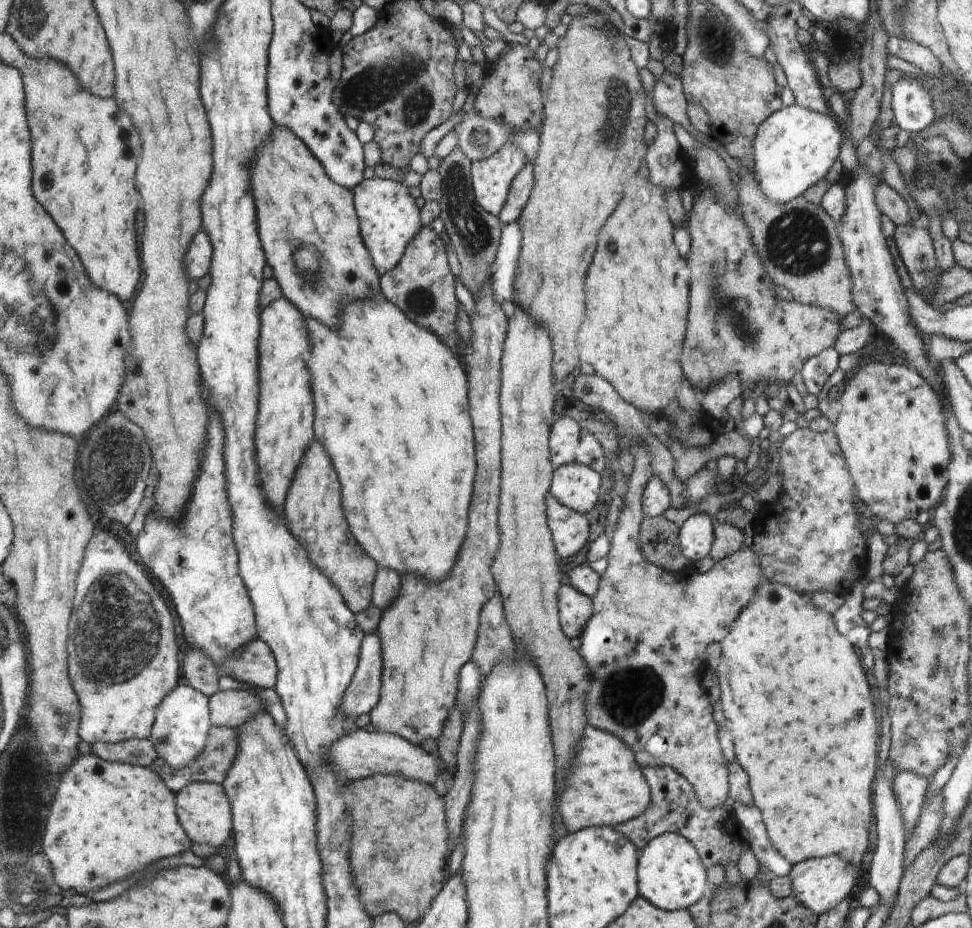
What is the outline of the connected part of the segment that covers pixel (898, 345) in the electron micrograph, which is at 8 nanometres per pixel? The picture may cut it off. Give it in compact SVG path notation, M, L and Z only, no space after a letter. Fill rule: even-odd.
M860 165L858 174L853 176L852 183L845 188L846 210L838 226L838 234L844 245L845 258L848 260L849 270L853 277L853 298L856 309L866 316L880 332L892 350L898 349L904 354L904 359L912 368L929 382L936 394L942 397L947 394L944 389L940 372L927 352L924 351L924 343L919 337L917 328L911 321L909 313L909 300L903 290L904 284L898 276L894 259L890 254L887 240L880 228L881 211L878 210L874 193L877 184L880 183L870 176Z

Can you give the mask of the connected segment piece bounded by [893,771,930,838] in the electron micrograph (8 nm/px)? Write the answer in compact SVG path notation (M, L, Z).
M900 771L894 779L894 792L905 824L906 838L911 835L922 810L930 781L912 771Z

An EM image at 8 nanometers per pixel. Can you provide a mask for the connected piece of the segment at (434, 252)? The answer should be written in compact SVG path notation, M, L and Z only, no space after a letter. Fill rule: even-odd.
M422 227L412 242L408 244L400 264L380 276L380 289L384 296L399 306L412 322L418 326L433 331L443 343L450 346L456 352L464 346L456 332L456 312L458 312L458 300L454 296L454 284L450 284L450 278L444 278L442 284L448 282L448 288L438 288L436 292L428 294L428 274L436 276L450 276L444 242L432 228Z

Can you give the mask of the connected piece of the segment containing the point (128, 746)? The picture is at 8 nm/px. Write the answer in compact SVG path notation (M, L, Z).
M132 739L121 743L97 742L92 746L94 754L107 761L130 763L150 767L160 758L154 742L149 739Z

